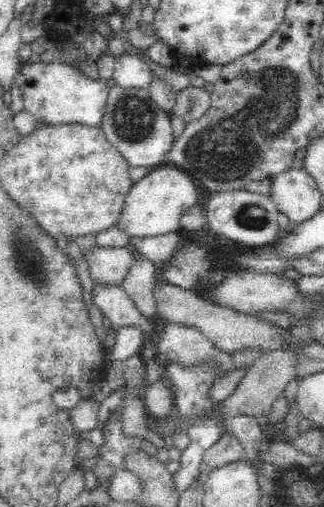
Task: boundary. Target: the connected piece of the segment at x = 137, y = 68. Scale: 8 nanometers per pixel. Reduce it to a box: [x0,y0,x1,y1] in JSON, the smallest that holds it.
[114,52,155,89]

